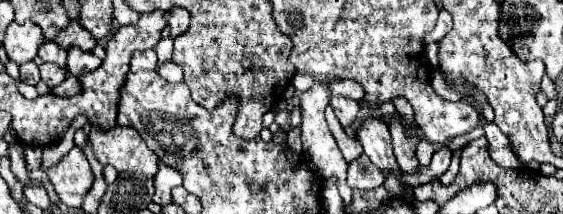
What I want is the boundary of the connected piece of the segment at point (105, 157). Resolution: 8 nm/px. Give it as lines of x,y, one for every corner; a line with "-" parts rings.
113,126
105,132
91,128
89,142
95,158
101,164
115,166
117,172
143,172
147,178
155,178
159,170
159,156
147,148
133,128

